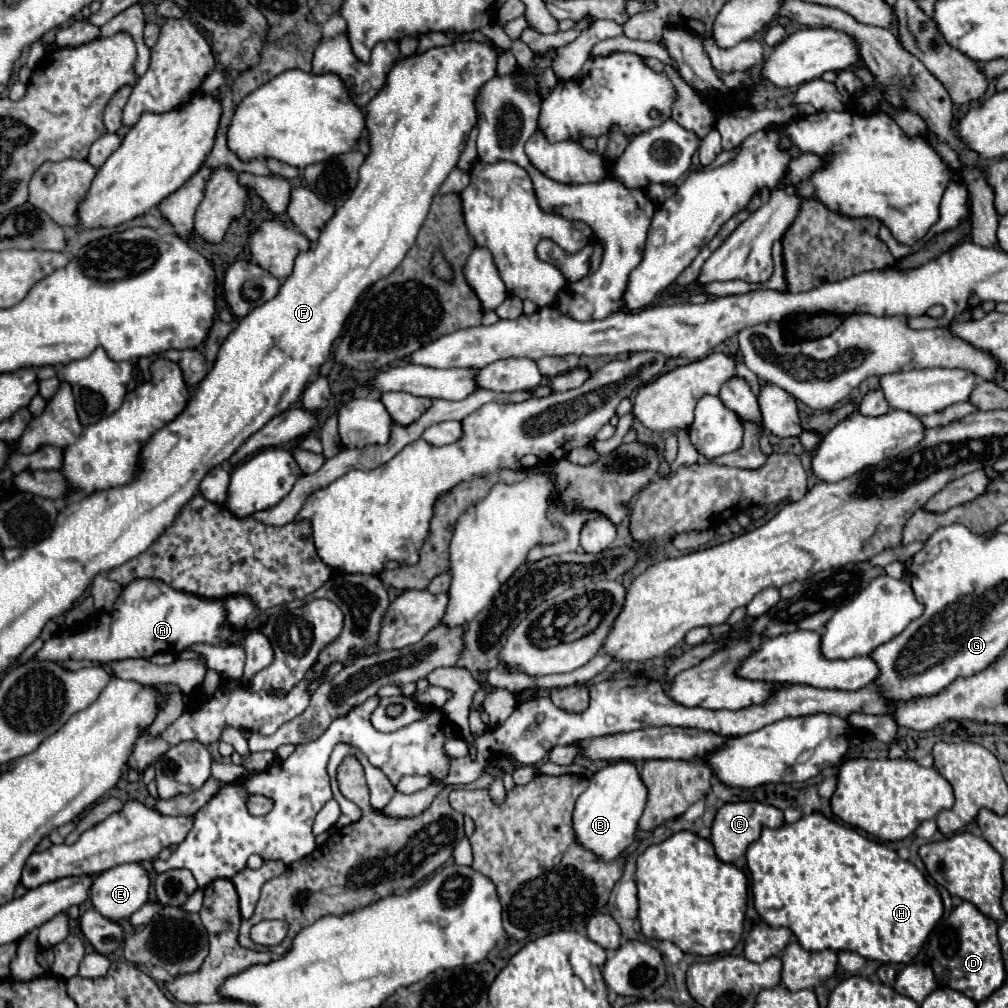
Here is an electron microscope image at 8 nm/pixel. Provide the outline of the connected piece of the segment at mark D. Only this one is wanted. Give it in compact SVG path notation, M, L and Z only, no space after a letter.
M962 902L946 920L938 922L926 946L930 966L938 984L958 990L970 996L974 1002L980 1002L986 996L990 996L990 992L998 990L1006 980L1006 972L996 932L998 924L992 918L984 916L970 902Z

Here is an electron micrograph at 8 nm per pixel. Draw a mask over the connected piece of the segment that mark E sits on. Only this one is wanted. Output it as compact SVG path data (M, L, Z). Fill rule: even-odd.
M130 862L98 874L90 888L90 898L102 916L122 920L132 916L148 900L148 892L150 878L144 866Z

